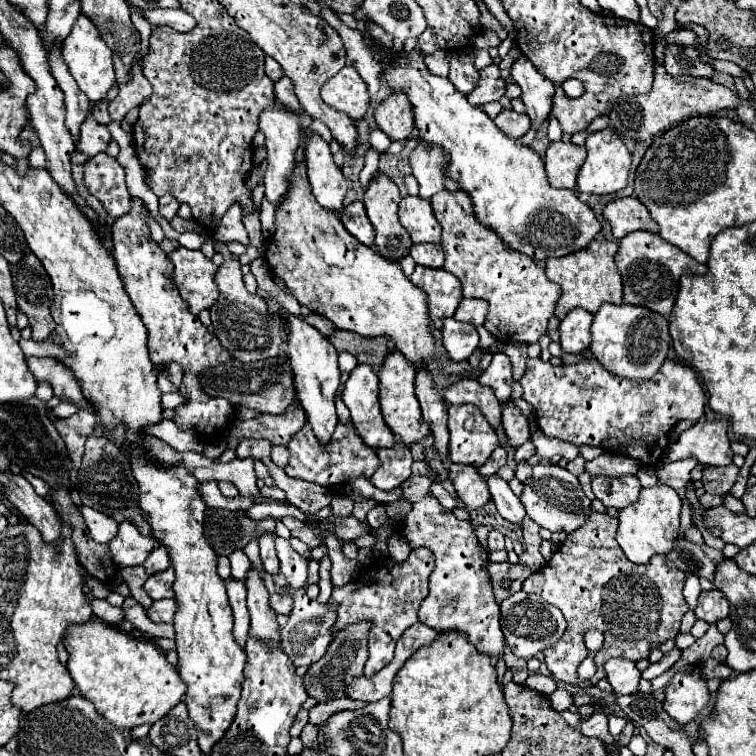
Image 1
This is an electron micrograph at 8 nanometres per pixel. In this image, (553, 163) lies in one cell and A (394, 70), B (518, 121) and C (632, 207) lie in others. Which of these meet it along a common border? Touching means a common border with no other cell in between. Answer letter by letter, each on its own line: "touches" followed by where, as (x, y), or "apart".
A: touches (548, 179)
B: apart
C: apart

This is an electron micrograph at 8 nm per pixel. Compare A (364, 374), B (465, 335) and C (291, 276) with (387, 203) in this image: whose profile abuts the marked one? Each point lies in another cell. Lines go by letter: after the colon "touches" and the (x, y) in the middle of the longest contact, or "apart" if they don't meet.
A: apart
B: apart
C: touches (384, 257)

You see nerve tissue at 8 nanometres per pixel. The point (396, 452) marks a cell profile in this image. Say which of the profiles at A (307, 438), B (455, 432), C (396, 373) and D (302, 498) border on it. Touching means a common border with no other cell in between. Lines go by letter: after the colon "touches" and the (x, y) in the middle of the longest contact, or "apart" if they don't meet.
A: touches (378, 466)
B: apart
C: touches (404, 443)
D: apart

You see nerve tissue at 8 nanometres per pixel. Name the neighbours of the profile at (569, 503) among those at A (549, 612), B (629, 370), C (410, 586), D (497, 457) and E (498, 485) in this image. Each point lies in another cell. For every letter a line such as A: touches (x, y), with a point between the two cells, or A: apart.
A: apart
B: apart
C: apart
D: apart
E: touches (522, 504)

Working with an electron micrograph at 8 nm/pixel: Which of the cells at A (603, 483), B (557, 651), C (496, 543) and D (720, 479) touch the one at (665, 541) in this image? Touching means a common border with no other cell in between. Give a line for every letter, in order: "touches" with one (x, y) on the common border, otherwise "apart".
A: touches (634, 502)
B: touches (624, 552)
C: apart
D: apart

